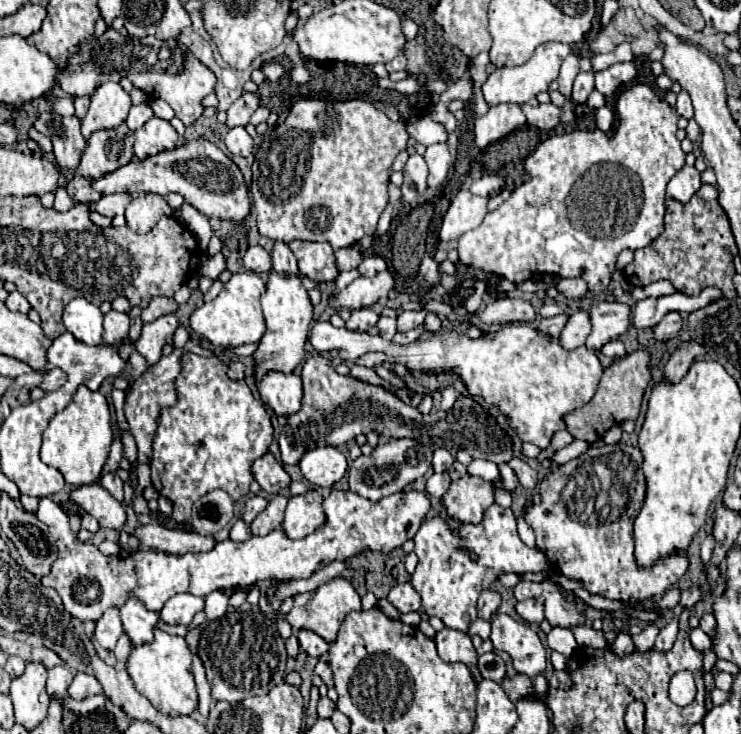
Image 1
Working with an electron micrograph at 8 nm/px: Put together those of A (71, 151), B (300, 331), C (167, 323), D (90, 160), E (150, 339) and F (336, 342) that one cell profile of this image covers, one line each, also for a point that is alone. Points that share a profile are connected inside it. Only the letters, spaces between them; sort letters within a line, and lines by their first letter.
A
B
C E
D
F

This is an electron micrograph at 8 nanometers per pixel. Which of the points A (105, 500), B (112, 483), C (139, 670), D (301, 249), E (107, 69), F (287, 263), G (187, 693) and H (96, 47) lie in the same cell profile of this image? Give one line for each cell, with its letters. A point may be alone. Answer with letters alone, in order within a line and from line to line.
A
B
C G
D
E H
F

